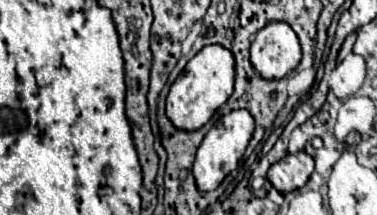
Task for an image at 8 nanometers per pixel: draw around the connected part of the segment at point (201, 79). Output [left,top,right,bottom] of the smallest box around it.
[166,45,234,131]

